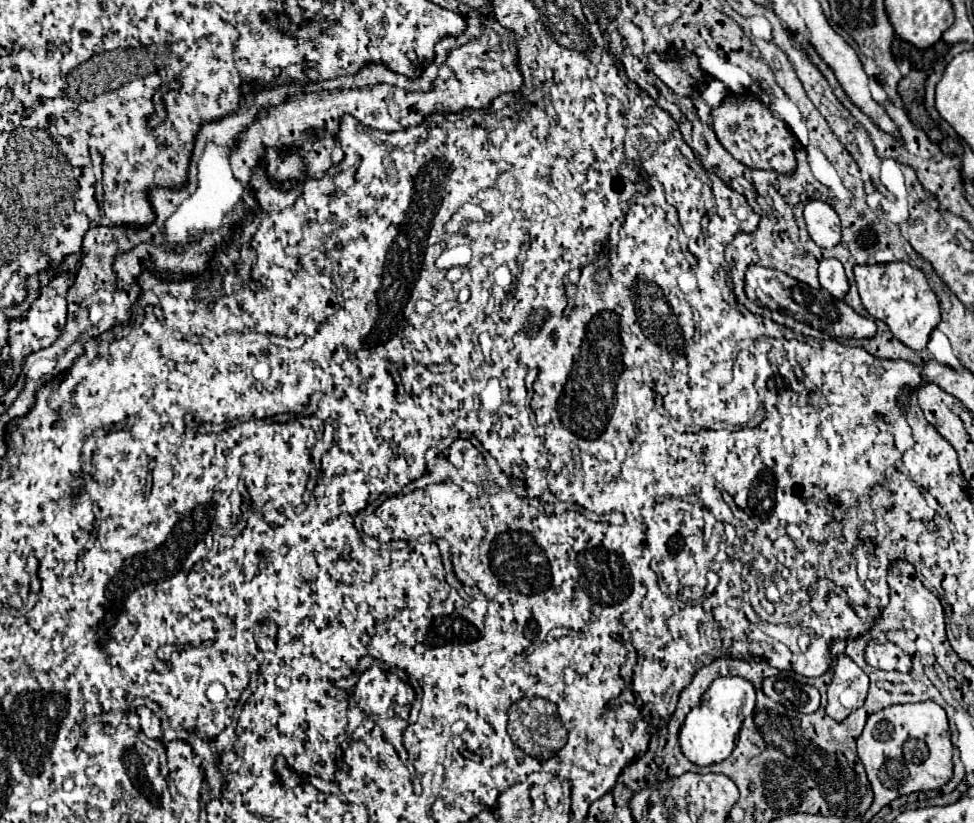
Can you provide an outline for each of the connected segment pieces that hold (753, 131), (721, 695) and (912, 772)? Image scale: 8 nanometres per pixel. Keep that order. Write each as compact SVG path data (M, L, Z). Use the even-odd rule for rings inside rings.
M737 96L737 100L729 100L729 106L719 106L713 110L713 128L721 144L727 144L727 150L743 164L751 168L763 168L763 170L777 170L781 174L791 174L795 170L795 146L793 146L793 134L787 128L785 122L775 118L767 104L759 100L759 96Z
M727 676L727 678L717 678L709 690L703 694L701 704L695 706L681 730L679 730L679 744L681 744L681 752L697 766L705 768L717 762L723 762L725 758L731 756L733 748L735 748L735 738L741 730L743 724L743 708L755 704L755 686L741 678L741 676Z
M935 702L897 704L871 714L857 738L857 754L871 786L899 786L899 796L939 788L953 776L949 724L945 710Z

